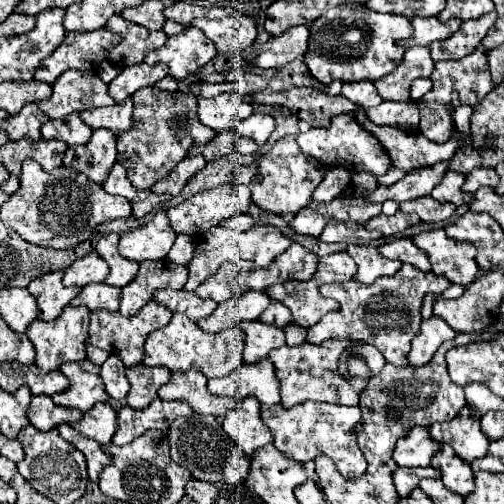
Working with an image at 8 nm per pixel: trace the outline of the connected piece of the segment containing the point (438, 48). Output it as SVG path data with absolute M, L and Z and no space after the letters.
M493 11L493 13L487 13L479 19L463 21L455 35L429 45L433 61L463 59L463 57L471 55L475 51L475 47L481 43L481 39L487 35L487 31L495 25L495 19L497 19L497 15Z

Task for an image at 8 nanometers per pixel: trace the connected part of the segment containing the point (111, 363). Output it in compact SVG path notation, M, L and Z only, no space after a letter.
M109 355L109 359L101 365L101 379L111 399L119 401L127 397L129 383L125 377L125 365L117 355Z

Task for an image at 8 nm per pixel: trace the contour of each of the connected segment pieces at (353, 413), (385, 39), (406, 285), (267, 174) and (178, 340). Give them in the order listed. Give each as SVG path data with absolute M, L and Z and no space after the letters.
M299 403L291 409L285 409L283 405L271 405L261 407L261 419L271 429L275 437L275 447L293 461L307 463L313 461L319 453L327 455L337 471L345 479L355 479L367 471L367 461L357 445L355 439L355 425L361 419L361 409L355 407L343 407L343 405L331 405L331 403Z
M357 3L347 7L333 7L309 27L311 39L305 53L305 63L309 73L323 85L329 85L333 79L343 83L381 79L383 75L391 73L403 59L405 49L395 41L409 39L413 35L411 19L367 11Z
M405 263L393 277L379 277L375 283L365 285L355 279L349 283L335 283L319 287L321 295L327 295L335 299L341 305L341 311L327 313L311 331L307 331L309 343L323 343L327 339L339 339L339 337L351 337L359 339L363 343L375 345L387 363L393 363L397 367L407 367L407 349L411 345L411 339L419 333L421 325L421 303L427 293L443 293L451 283L443 277L437 277L433 273L415 271L409 263Z
M288 135L279 139L267 155L235 171L233 179L235 183L249 187L251 199L257 207L261 207L263 211L281 215L281 213L297 213L299 209L307 207L315 187L321 183L323 177L325 177L323 163L305 155L297 145L296 136Z
M175 313L171 323L159 331L153 331L145 341L143 365L147 367L167 367L169 371L189 371L197 369L207 379L225 377L243 363L245 331L241 327L229 327L219 333L205 333L185 315Z

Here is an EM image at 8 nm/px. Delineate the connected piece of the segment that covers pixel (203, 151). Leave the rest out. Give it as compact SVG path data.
M231 131L231 133L215 135L215 139L203 147L191 147L189 155L203 155L207 161L215 161L233 151L235 151L235 133Z

